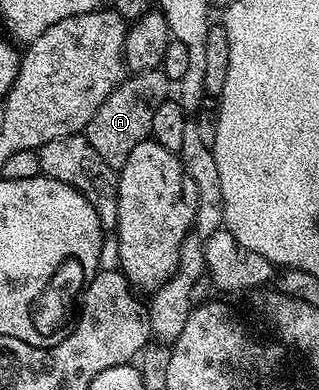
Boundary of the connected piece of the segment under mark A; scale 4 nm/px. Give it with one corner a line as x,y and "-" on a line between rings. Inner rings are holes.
163,68
151,69
145,73
133,73
125,76
119,87
109,95
106,103
98,107
94,119
90,119
86,136
90,147
110,163
110,167
119,171
126,163
130,151
138,147
138,143
149,140
152,135
154,111
158,111
161,103
169,100
170,82

